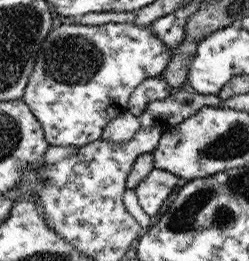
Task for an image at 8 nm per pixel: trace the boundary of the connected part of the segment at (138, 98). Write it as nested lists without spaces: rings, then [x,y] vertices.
[[[163,73],[152,79],[147,79],[132,92],[127,103],[127,111],[139,117],[149,103],[168,97],[168,94],[171,94],[174,89],[165,82]]]

